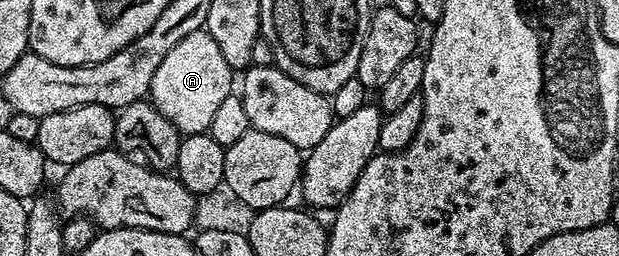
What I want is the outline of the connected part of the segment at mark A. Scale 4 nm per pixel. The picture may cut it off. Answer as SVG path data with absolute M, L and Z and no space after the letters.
M205 29L192 32L164 56L156 76L152 76L149 101L178 130L179 135L205 134L209 131L214 113L218 111L224 96L232 93L236 86L236 74L228 60L220 53L216 40Z

